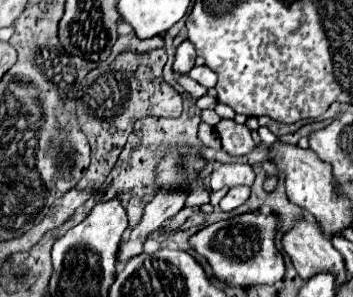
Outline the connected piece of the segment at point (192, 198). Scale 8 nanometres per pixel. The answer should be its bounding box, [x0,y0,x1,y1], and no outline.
[186,185,210,205]

